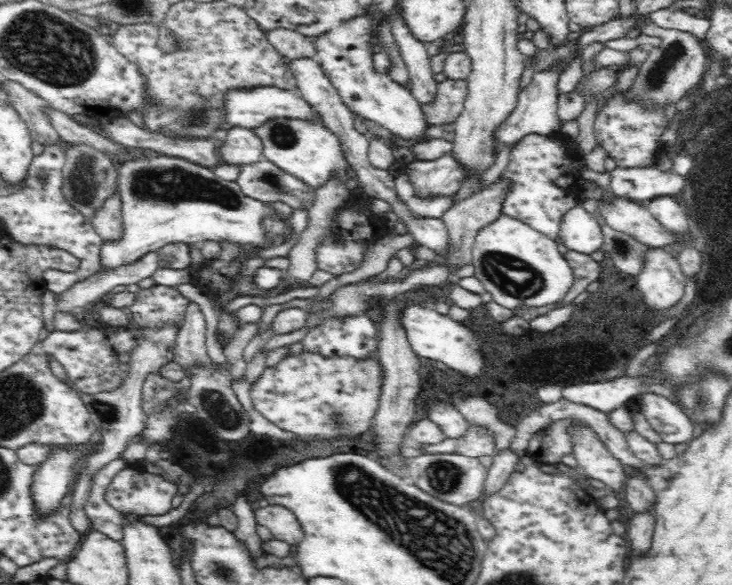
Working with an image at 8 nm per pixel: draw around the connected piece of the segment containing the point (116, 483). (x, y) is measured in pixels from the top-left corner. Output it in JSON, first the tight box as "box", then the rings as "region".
{"box":[105,463,176,516],"region":[[[138,463],[124,467],[112,477],[105,492],[105,499],[120,514],[133,512],[134,516],[160,516],[172,509],[172,500],[176,494],[176,484],[165,480],[161,475],[147,472]]]}

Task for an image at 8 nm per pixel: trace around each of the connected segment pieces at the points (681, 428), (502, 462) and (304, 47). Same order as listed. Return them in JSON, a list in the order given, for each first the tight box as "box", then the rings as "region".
[{"box":[639,392,694,444],"region":[[[645,392],[639,398],[639,410],[656,430],[662,442],[682,444],[692,440],[694,426],[677,403],[666,396]]]},{"box":[484,448,523,494],"region":[[[497,448],[493,454],[493,464],[488,470],[488,478],[484,482],[484,492],[492,494],[500,490],[506,484],[508,477],[517,470],[520,462],[523,462],[523,457],[518,455],[514,449]]]},{"box":[267,28,317,61],"region":[[[276,28],[267,31],[268,43],[277,52],[291,61],[316,59],[317,50],[310,36],[300,34],[295,30]]]}]

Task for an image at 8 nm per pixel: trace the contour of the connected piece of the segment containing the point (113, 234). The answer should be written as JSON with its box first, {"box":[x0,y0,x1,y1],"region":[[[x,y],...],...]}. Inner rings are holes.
{"box":[91,193,121,241],"region":[[[115,193],[99,205],[91,216],[91,221],[95,231],[103,238],[103,241],[107,241],[117,239],[121,235],[121,218],[121,196]]]}

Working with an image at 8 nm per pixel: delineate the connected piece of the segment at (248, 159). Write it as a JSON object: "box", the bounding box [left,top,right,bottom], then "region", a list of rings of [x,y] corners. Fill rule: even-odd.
{"box":[217,127,264,167],"region":[[[229,127],[226,134],[217,149],[221,163],[240,167],[264,160],[263,142],[250,128]]]}

